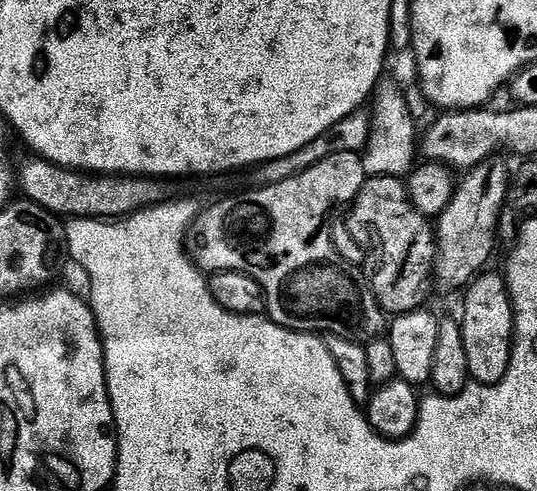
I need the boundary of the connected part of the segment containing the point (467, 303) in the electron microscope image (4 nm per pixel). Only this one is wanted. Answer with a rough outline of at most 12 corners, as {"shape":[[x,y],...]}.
{"shape":[[502,275],[466,289],[469,377],[499,384],[509,370],[515,309]]}

